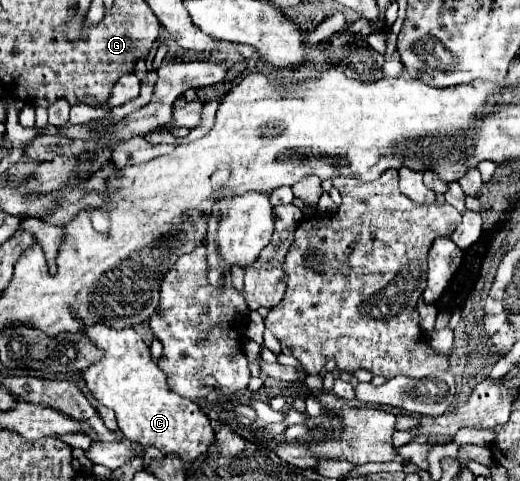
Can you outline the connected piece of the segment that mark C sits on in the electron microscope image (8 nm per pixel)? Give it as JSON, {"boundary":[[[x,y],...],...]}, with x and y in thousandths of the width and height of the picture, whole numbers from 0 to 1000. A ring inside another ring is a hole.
{"boundary":[[[175,676],[160,692],[171,696],[171,705],[179,705],[179,713],[190,726],[202,730],[202,742],[194,751],[179,755],[175,763],[167,763],[160,771],[160,788],[171,805],[171,813],[179,817],[179,825],[194,842],[202,842],[225,859],[229,892],[240,904],[240,913],[248,913],[256,921],[290,925],[290,929],[306,933],[313,946],[340,946],[352,958],[375,958],[406,925],[413,925],[413,917],[417,917],[413,896],[410,896],[398,863],[387,859],[387,850],[379,846],[375,834],[363,834],[363,830],[340,821],[337,813],[325,813],[325,796],[317,796],[317,775],[302,763],[283,713],[271,705],[271,696],[256,680],[240,680],[233,688],[221,688],[202,676]]]}

